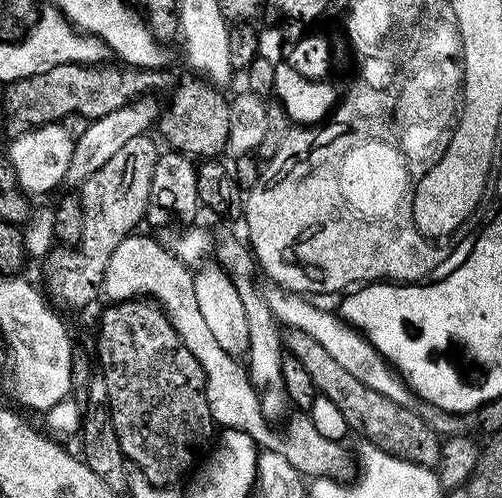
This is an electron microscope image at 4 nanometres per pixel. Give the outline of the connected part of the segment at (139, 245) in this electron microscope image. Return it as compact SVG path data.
M139 235L126 236L117 246L117 250L113 250L101 285L102 295L107 295L106 299L111 302L150 298L163 309L173 330L177 330L177 334L185 342L185 346L189 346L197 362L201 362L201 370L205 370L211 418L220 429L232 428L248 432L255 439L256 445L280 452L304 477L338 477L339 471L347 464L347 452L342 448L344 445L340 441L325 438L325 434L317 434L317 426L313 426L310 415L307 414L295 414L288 422L283 436L270 428L272 425L264 419L260 395L251 383L248 369L242 363L239 365L240 361L236 357L230 356L221 348L205 323L205 318L197 306L197 290L192 269L180 262L170 247L163 245L162 248L153 237Z

